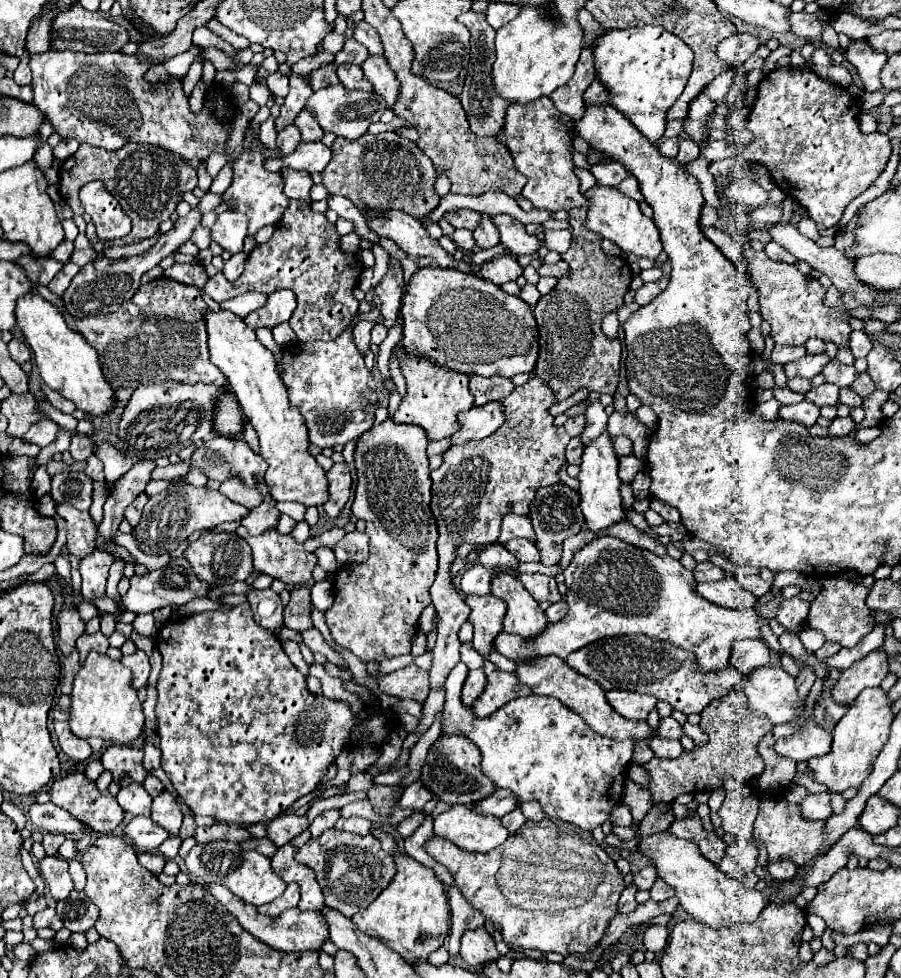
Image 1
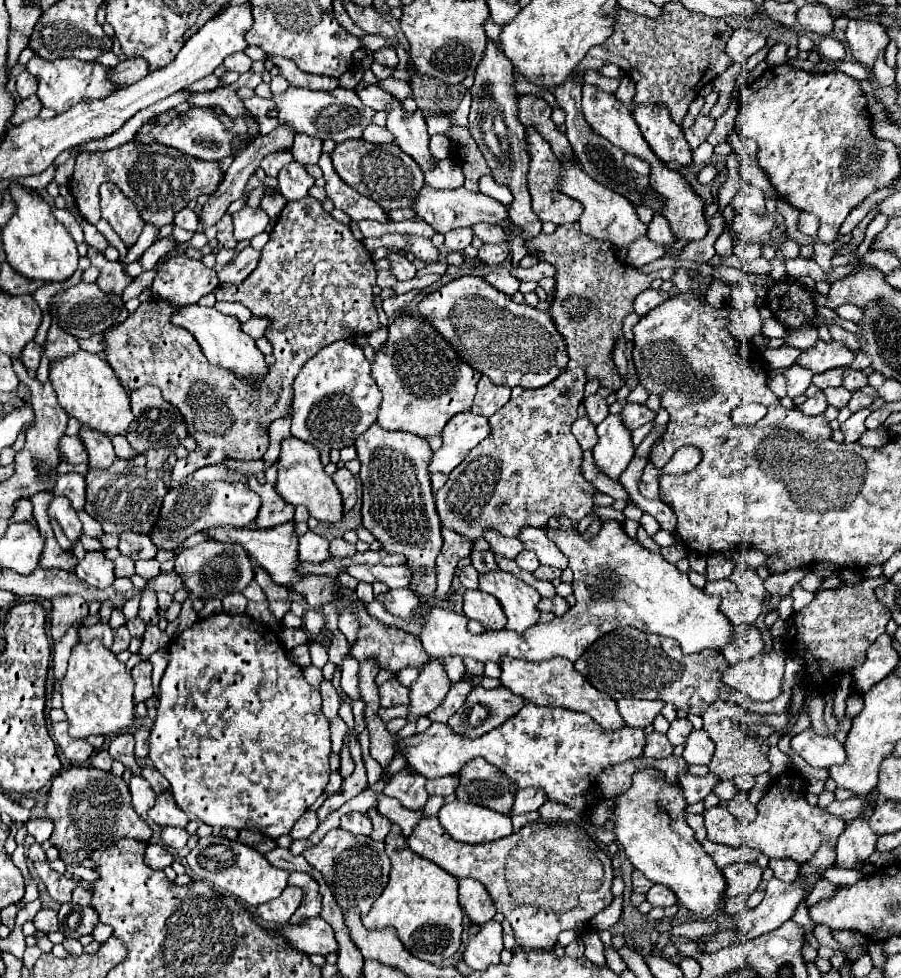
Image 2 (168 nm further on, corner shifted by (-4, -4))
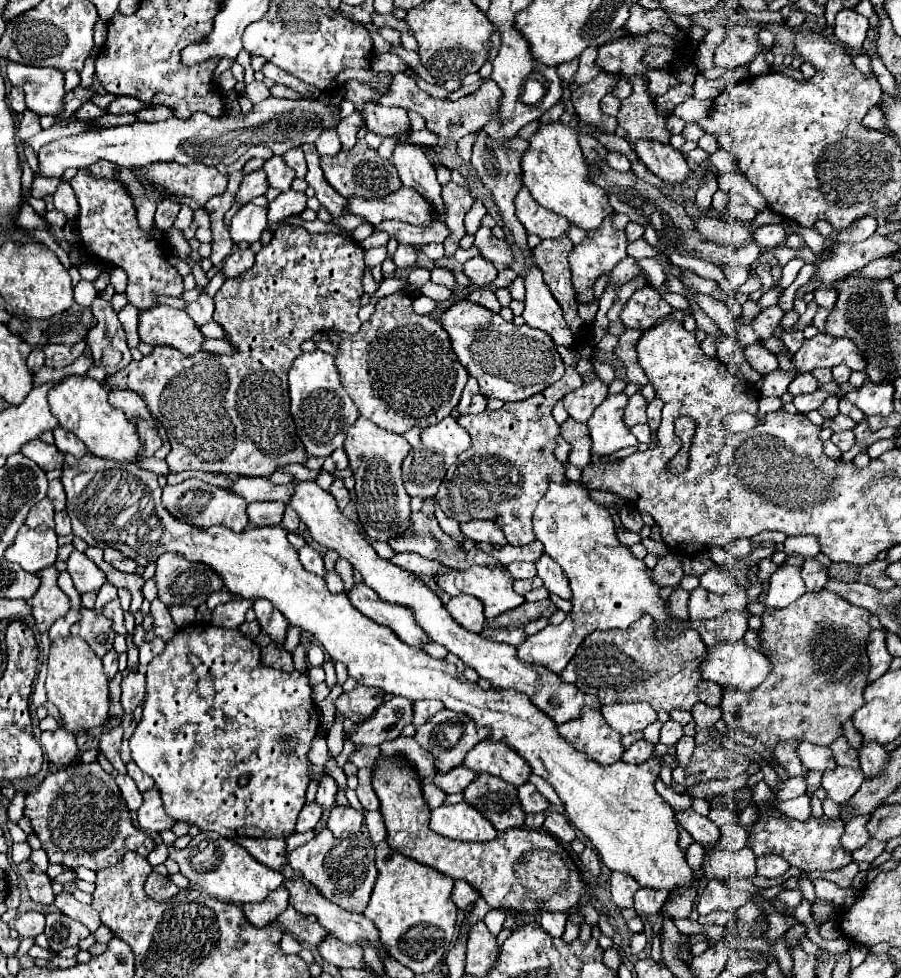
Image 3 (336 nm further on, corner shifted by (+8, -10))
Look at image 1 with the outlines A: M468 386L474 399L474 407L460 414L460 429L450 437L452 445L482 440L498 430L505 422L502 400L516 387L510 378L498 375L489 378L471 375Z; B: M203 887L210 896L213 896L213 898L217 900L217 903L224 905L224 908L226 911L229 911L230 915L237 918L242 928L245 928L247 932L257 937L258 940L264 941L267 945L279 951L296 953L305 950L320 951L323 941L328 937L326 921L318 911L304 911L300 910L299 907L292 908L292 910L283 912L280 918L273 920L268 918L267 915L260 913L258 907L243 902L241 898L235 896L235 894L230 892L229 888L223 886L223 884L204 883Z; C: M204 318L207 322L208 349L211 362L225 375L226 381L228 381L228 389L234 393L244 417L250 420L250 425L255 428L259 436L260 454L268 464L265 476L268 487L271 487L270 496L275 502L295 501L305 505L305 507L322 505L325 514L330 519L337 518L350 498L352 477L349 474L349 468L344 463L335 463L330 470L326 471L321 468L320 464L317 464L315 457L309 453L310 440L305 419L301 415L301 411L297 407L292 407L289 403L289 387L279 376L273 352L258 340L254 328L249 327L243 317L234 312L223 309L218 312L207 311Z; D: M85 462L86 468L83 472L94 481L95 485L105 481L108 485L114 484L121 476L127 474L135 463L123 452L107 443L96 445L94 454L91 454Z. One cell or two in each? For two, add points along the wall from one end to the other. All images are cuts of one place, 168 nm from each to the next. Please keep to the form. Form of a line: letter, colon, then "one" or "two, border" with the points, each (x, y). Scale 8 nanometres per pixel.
A: two, border (501, 401), (495, 399), (474, 406)
B: one
C: two, border (326, 471), (328, 495), (322, 505)
D: two, border (95, 453), (102, 463), (106, 480)

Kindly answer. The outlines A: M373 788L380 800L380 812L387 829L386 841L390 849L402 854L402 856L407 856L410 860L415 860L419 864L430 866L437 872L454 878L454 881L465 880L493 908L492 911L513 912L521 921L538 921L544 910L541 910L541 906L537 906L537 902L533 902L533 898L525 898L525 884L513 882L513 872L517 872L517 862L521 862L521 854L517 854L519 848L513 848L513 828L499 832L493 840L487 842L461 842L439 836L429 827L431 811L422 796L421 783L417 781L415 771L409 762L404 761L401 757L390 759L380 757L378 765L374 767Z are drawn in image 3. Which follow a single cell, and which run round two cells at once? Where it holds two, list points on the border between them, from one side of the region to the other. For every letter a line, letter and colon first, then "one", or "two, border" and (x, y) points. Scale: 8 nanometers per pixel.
A: one

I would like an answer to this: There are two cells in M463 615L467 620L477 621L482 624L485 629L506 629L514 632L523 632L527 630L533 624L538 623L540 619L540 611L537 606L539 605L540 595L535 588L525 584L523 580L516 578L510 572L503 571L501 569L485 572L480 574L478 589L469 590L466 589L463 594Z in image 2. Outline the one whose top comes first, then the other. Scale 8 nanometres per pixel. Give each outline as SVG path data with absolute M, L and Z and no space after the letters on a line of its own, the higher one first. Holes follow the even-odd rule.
M498 569L480 574L478 589L499 600L506 617L504 629L520 633L538 623L539 592L510 572Z
M466 589L462 597L467 620L477 621L488 630L504 629L506 617L497 598L480 589Z

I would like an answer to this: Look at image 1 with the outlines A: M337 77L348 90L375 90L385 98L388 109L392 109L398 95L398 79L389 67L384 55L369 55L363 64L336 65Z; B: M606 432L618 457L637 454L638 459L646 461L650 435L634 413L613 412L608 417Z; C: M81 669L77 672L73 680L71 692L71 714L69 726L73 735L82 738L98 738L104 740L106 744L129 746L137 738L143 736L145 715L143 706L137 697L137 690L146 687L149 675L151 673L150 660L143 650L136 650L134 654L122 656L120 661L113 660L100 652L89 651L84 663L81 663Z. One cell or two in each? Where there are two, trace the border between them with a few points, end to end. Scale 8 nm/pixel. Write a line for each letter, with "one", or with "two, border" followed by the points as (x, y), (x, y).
A: two, border (360, 65), (363, 76), (374, 89)
B: two, border (610, 437), (619, 434), (626, 436), (632, 442), (635, 453)
C: two, border (120, 661), (132, 672), (131, 685), (136, 691)

